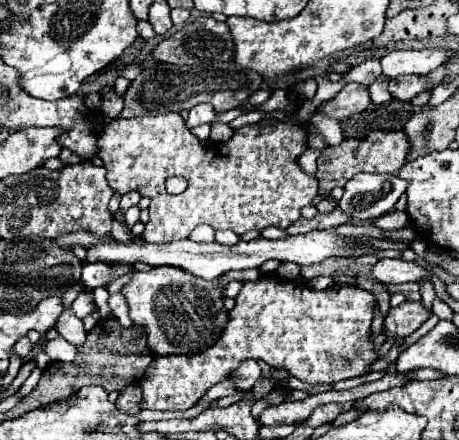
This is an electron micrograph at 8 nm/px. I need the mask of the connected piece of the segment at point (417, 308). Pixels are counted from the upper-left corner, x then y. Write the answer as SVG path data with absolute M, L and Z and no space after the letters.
M402 302L396 308L390 308L390 312L384 318L382 332L386 338L400 340L408 334L412 334L420 324L424 324L430 318L430 312L424 310L422 302Z

